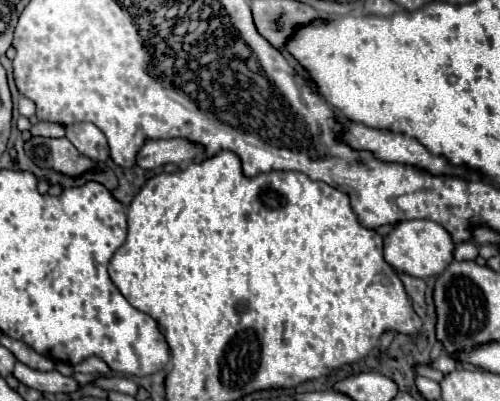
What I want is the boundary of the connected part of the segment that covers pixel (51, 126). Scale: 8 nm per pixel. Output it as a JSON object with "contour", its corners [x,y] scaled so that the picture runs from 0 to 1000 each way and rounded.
{"contour":[[[78,307],[62,327],[66,337],[86,337],[86,342],[126,342],[130,337],[130,317],[110,312],[110,307]]]}

